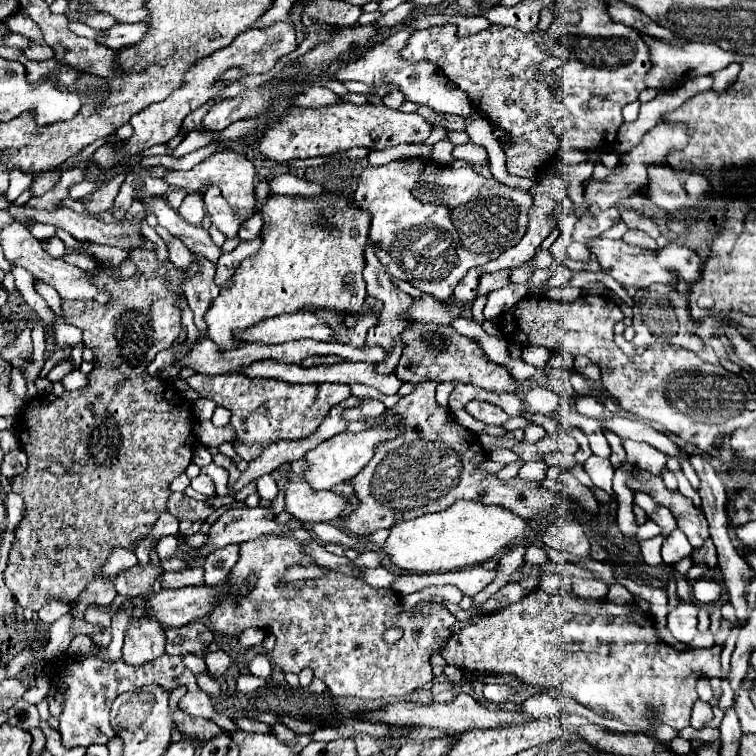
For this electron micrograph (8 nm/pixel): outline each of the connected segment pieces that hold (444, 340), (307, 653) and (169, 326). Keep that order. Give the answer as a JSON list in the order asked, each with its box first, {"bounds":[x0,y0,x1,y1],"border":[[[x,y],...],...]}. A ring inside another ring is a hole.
[{"bounds":[396,322,526,394],"border":[[[412,322],[408,330],[402,334],[404,350],[402,358],[396,366],[396,376],[402,382],[448,382],[456,380],[462,384],[474,384],[478,388],[484,388],[488,392],[496,394],[524,394],[526,386],[512,378],[512,374],[494,362],[486,358],[486,354],[480,350],[480,346],[456,332],[452,326],[438,326],[438,324],[422,324]]]},{"bounds":[210,536,458,700],"border":[[[272,536],[240,544],[240,558],[230,570],[226,582],[232,582],[232,586],[236,588],[246,588],[250,586],[250,578],[254,578],[254,586],[246,594],[238,594],[232,590],[232,594],[228,594],[228,598],[224,598],[224,602],[220,602],[216,610],[212,610],[210,622],[214,632],[224,636],[236,636],[242,630],[256,626],[264,632],[274,634],[276,646],[270,652],[270,662],[278,670],[292,674],[298,674],[302,668],[312,668],[314,676],[320,678],[334,696],[356,696],[370,700],[396,698],[412,694],[414,690],[420,690],[426,682],[432,682],[434,674],[430,666],[430,656],[444,650],[448,638],[454,634],[452,626],[458,624],[458,618],[448,612],[442,602],[420,602],[418,606],[400,612],[402,602],[392,598],[392,590],[376,590],[360,580],[354,580],[352,576],[344,576],[334,570],[326,570],[324,576],[312,580],[284,582],[284,574],[296,564],[316,564],[314,558],[302,550],[302,542],[298,542],[296,538]],[[388,628],[400,628],[402,638],[394,644],[388,644],[384,640],[384,632]]]},{"bounds":[6,248,202,612],"border":[[[142,248],[130,250],[128,252],[128,260],[136,266],[136,274],[130,276],[128,280],[118,280],[116,278],[118,266],[108,266],[108,264],[98,264],[96,270],[88,274],[88,278],[92,278],[92,282],[96,282],[96,286],[100,286],[100,290],[108,290],[108,294],[112,294],[112,302],[106,302],[104,306],[100,306],[98,302],[92,302],[92,300],[62,300],[62,318],[64,318],[64,322],[68,322],[68,324],[72,324],[72,326],[82,330],[84,344],[96,356],[94,370],[88,374],[88,380],[90,380],[88,386],[84,390],[66,392],[64,396],[40,394],[40,396],[32,398],[24,406],[24,414],[22,414],[24,422],[20,424],[20,416],[18,416],[18,420],[14,424],[18,440],[20,440],[22,448],[28,454],[28,468],[20,476],[16,476],[16,482],[12,484],[12,490],[24,498],[26,516],[20,522],[20,526],[16,528],[16,540],[12,544],[12,552],[10,552],[10,560],[8,560],[8,568],[6,568],[6,586],[12,590],[16,602],[24,610],[40,612],[52,598],[62,602],[62,604],[76,604],[78,598],[82,596],[82,592],[86,590],[86,586],[90,582],[94,582],[102,574],[102,566],[108,562],[108,556],[112,554],[114,548],[134,550],[136,544],[142,538],[150,536],[150,530],[152,530],[154,522],[158,520],[158,514],[166,510],[166,500],[168,500],[168,494],[170,494],[170,482],[176,476],[180,476],[186,470],[186,466],[192,462],[192,452],[194,452],[194,434],[192,434],[194,414],[192,414],[190,402],[176,390],[176,386],[172,386],[172,382],[150,378],[144,372],[146,372],[146,366],[156,358],[156,354],[162,352],[162,350],[168,350],[174,344],[174,340],[178,338],[178,334],[182,330],[182,310],[174,304],[176,302],[176,294],[182,292],[182,284],[186,280],[190,280],[192,276],[196,276],[202,270],[202,264],[200,262],[192,262],[186,270],[178,270],[170,260],[160,262],[154,250],[142,250]]]}]

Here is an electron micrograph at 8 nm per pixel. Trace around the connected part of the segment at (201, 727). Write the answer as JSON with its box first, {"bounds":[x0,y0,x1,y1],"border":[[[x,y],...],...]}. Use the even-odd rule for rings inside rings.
{"bounds":[170,686,222,740],"border":[[[179,686],[172,691],[172,696],[170,696],[170,713],[176,726],[178,726],[178,734],[174,736],[174,740],[180,740],[182,734],[186,738],[200,738],[200,740],[210,740],[212,736],[220,734],[222,728],[218,728],[212,720],[202,720],[202,718],[192,718],[188,716],[186,712],[182,712],[178,708],[178,700],[174,699],[174,693],[186,693],[187,688],[185,686]]]}

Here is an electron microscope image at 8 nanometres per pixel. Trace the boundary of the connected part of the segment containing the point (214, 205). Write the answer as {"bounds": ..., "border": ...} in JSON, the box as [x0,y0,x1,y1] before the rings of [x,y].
{"bounds":[204,186,258,238],"border":[[[210,186],[210,188],[204,192],[204,204],[206,204],[206,210],[208,210],[212,222],[214,222],[214,224],[218,226],[218,230],[224,232],[228,238],[232,238],[232,236],[238,234],[240,218],[249,218],[258,212],[258,209],[242,210],[239,212],[240,217],[236,217],[236,211],[228,206],[228,202],[224,202],[224,196],[220,194],[220,190],[216,190],[216,186]]]}

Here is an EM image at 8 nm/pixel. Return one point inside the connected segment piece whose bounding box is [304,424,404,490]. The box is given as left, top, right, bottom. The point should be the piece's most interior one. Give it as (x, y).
(339, 459)

